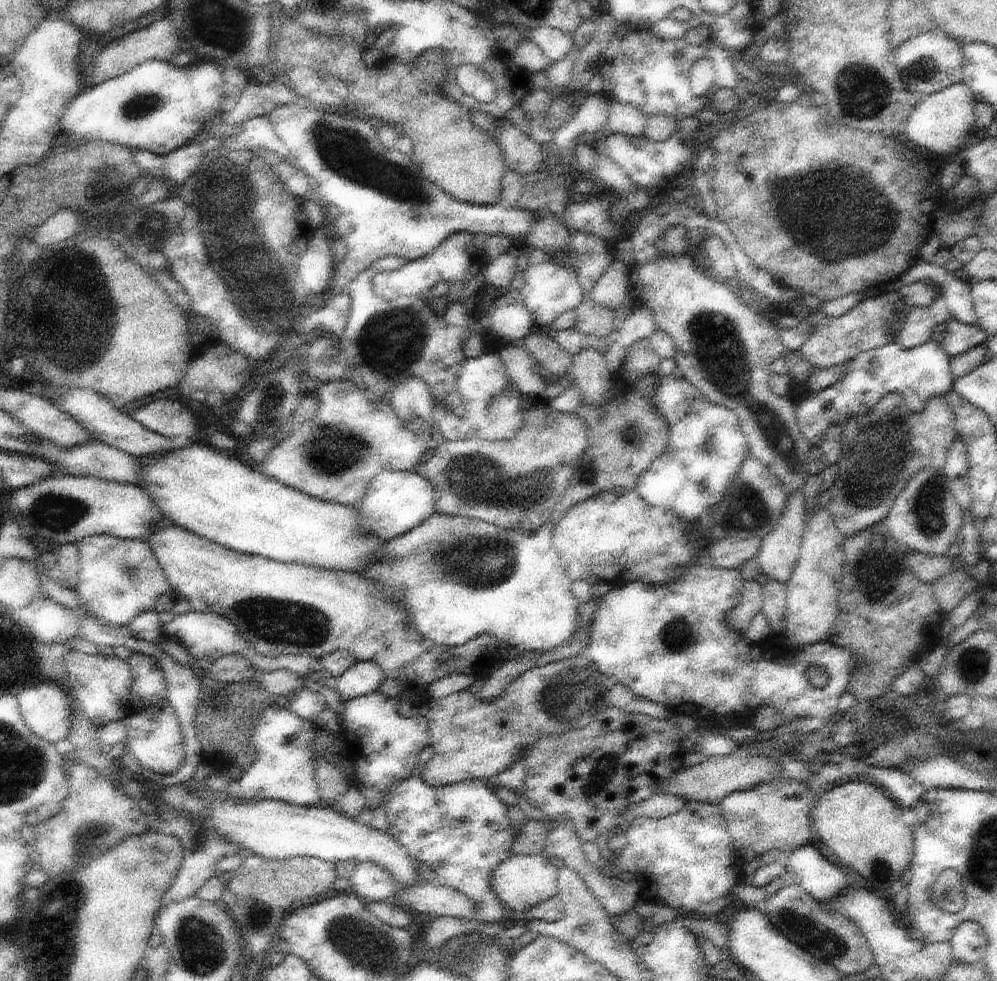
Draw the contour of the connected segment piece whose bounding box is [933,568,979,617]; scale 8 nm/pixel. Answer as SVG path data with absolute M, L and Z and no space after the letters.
M964 568L943 574L933 583L936 602L943 610L945 617L979 586L977 580L966 574Z

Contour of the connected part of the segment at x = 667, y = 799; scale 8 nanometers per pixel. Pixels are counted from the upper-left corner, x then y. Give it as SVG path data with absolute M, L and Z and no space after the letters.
M658 792L650 798L637 802L637 804L628 805L623 814L629 822L636 817L661 819L678 812L685 805L685 802L684 799L671 794Z

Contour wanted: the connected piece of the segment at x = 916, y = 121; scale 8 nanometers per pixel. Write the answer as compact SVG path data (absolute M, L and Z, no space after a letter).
M962 82L954 83L944 90L923 98L914 107L908 117L904 136L920 148L930 150L936 156L952 156L974 136L974 130L979 126L976 123L976 114L974 114L977 102L970 87Z

